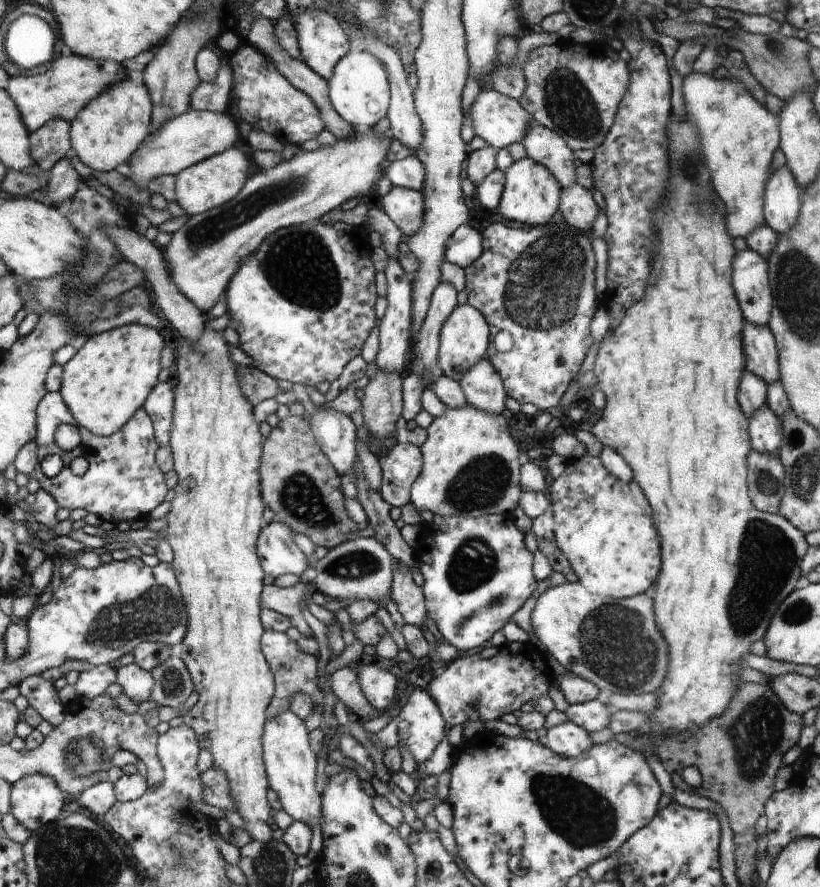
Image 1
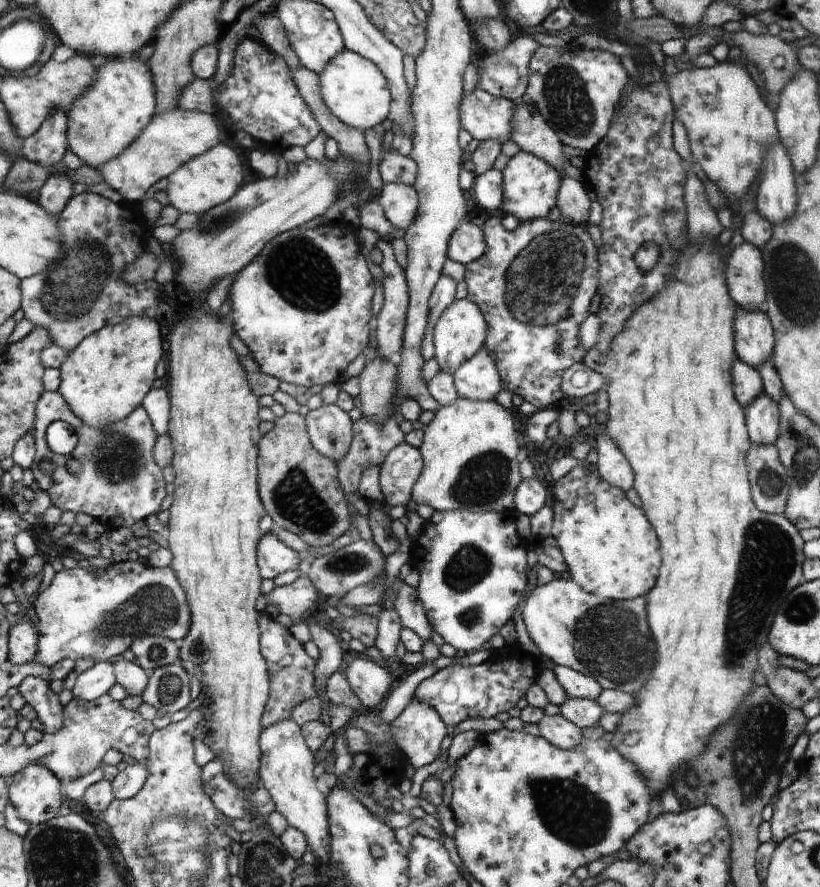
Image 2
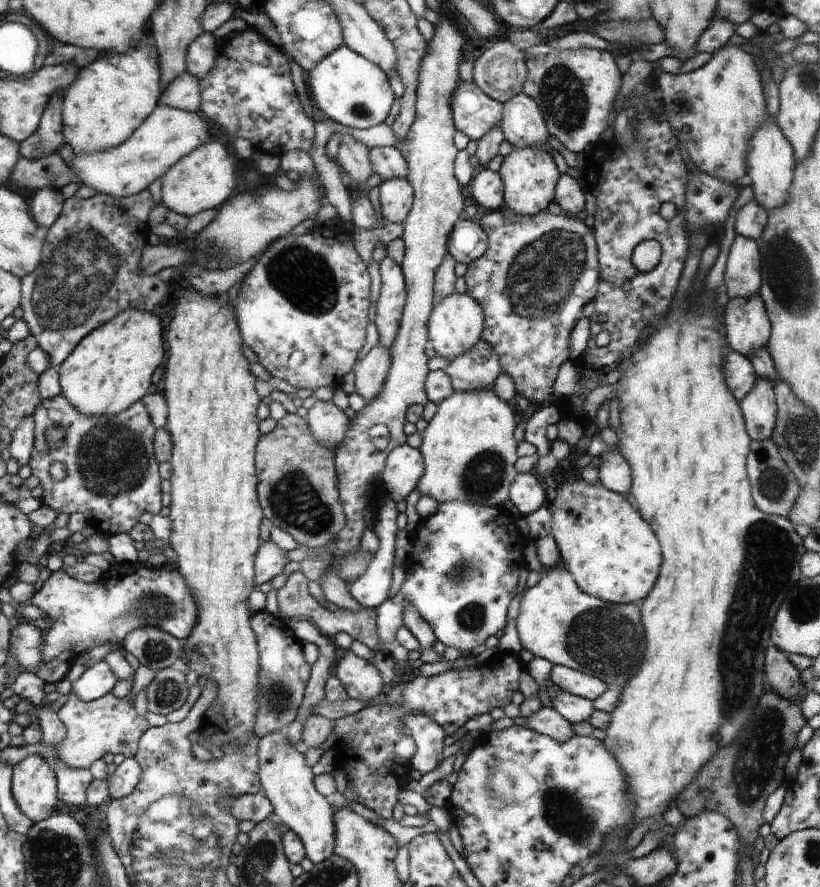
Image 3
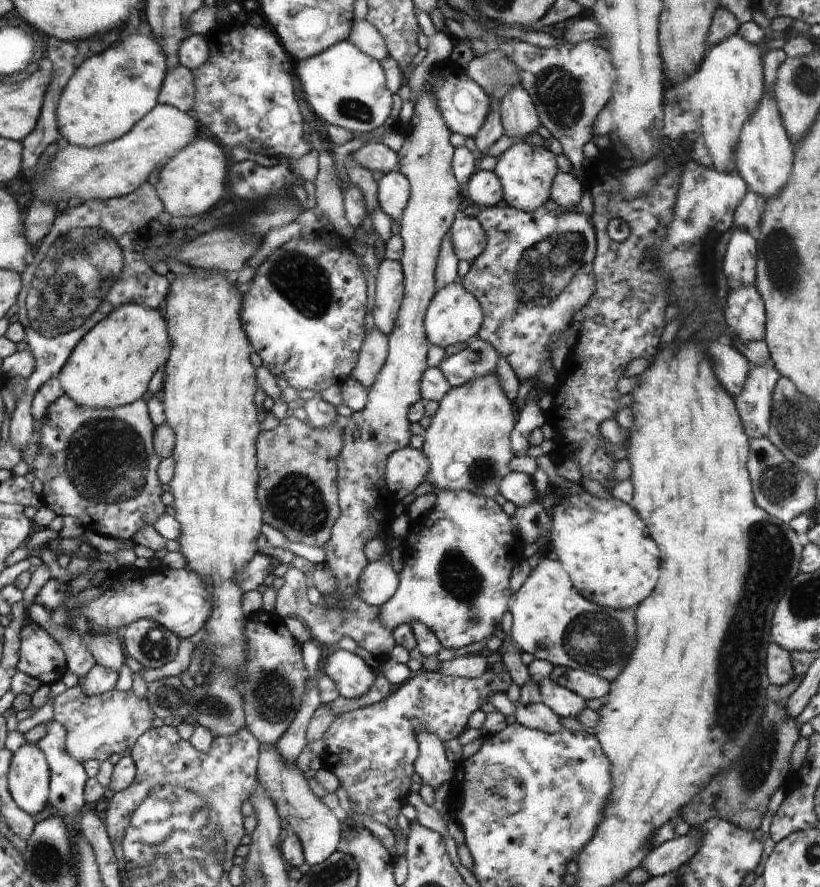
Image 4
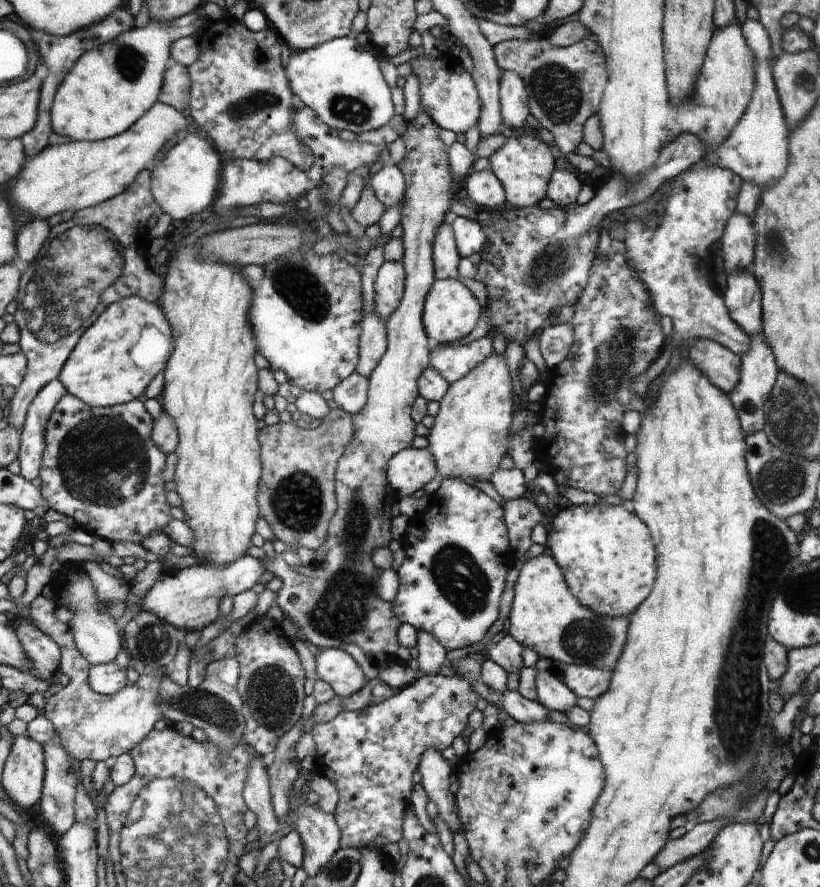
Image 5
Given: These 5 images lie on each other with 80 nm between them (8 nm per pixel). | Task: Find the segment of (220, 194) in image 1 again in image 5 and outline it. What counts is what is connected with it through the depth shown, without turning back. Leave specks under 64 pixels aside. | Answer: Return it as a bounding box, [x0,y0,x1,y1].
[151,134,225,220]

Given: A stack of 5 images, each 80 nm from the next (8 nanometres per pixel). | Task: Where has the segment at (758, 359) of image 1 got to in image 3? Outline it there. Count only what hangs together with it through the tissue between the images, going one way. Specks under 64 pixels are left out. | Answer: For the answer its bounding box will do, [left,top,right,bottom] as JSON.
[726,296,772,357]

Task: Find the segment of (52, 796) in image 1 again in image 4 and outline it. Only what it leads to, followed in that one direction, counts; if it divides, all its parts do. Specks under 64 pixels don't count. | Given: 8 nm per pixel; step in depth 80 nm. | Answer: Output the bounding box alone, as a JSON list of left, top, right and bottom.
[9,741,52,816]

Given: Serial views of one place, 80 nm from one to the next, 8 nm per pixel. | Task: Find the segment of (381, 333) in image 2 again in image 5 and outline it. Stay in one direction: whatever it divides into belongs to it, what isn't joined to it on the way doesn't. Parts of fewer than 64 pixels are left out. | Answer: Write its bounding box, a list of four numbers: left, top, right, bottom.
[373,261,405,324]

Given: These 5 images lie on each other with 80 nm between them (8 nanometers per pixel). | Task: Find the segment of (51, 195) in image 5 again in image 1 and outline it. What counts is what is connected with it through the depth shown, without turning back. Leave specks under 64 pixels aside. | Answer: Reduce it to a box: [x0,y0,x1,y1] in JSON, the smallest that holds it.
[121,109,238,184]

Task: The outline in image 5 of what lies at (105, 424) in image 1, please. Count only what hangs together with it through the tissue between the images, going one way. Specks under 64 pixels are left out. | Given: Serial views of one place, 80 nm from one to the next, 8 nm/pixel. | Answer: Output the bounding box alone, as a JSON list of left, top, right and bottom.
[62,295,174,407]

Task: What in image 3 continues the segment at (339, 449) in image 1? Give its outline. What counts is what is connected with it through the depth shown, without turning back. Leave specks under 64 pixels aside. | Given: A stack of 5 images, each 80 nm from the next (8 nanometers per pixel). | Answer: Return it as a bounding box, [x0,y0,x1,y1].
[304,401,350,452]

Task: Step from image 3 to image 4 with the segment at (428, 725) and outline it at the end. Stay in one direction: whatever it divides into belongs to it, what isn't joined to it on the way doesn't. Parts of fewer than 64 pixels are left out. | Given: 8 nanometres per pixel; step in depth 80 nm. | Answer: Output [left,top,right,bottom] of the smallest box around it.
[414,726,456,789]

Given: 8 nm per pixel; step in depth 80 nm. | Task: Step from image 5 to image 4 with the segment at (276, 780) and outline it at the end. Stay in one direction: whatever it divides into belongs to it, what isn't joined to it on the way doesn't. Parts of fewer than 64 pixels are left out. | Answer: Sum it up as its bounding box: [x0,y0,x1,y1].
[276,666,324,763]

